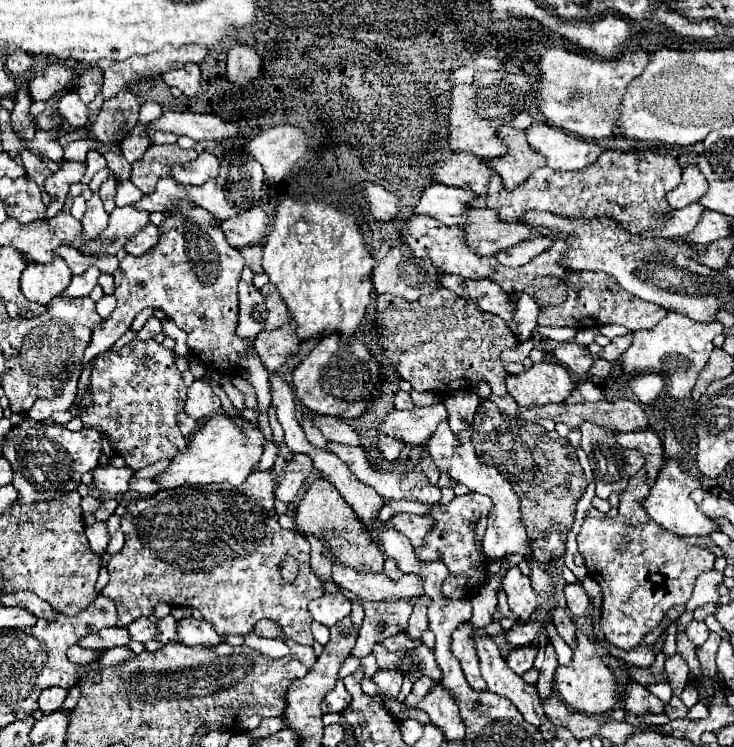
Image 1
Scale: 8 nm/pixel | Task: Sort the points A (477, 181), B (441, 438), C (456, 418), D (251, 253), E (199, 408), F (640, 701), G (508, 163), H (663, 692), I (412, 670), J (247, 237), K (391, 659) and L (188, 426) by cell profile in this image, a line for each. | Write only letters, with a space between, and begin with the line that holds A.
A
B
C
D
E
F
G
H
I K
J
L

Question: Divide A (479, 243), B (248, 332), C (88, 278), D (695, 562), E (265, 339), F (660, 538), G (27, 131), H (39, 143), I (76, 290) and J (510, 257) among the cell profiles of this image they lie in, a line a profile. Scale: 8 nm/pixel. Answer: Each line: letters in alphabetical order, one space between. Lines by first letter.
A
B
C I
D F
E
G
H
J

